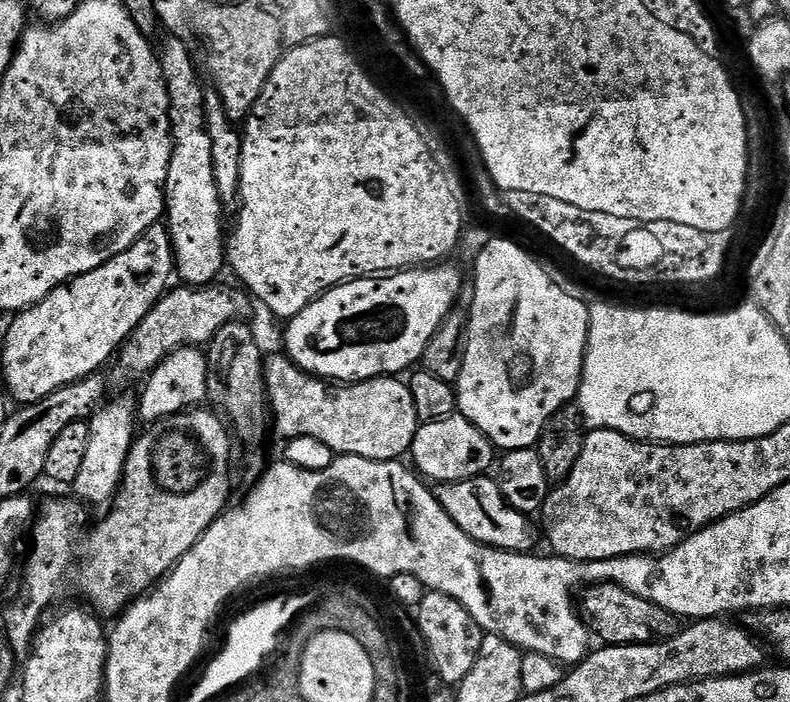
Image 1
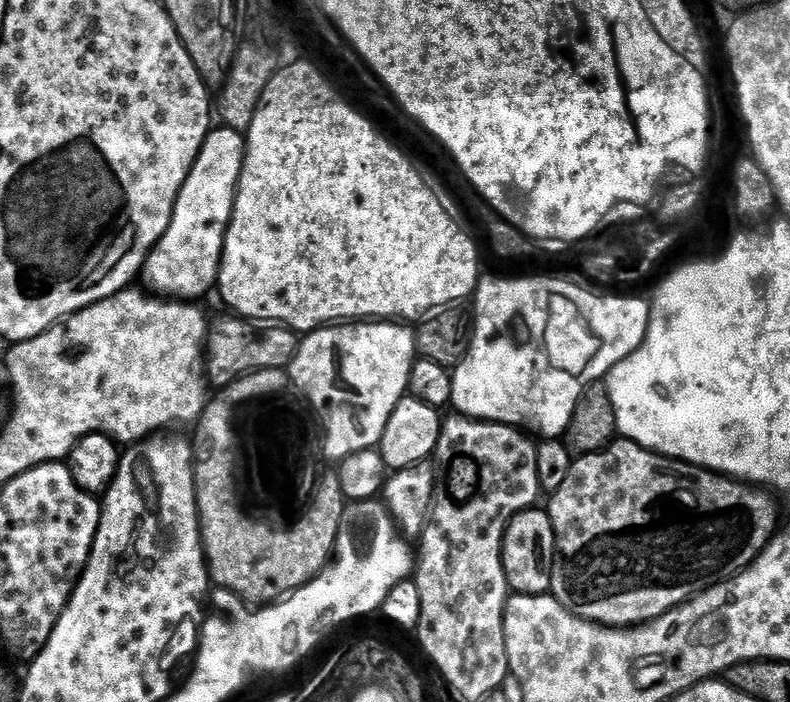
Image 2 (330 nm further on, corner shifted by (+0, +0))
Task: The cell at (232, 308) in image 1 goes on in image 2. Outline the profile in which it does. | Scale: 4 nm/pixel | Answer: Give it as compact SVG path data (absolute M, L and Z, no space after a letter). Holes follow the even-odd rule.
M227 314L211 325L206 336L206 352L212 355L212 368L220 376L239 378L265 368L287 369L298 347L297 333L283 326L257 326L235 314Z

